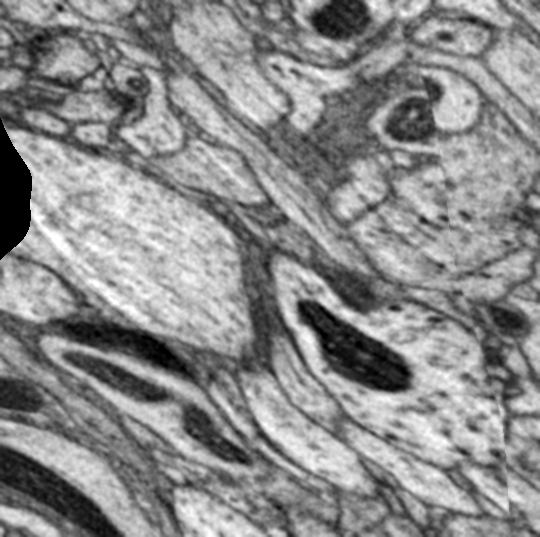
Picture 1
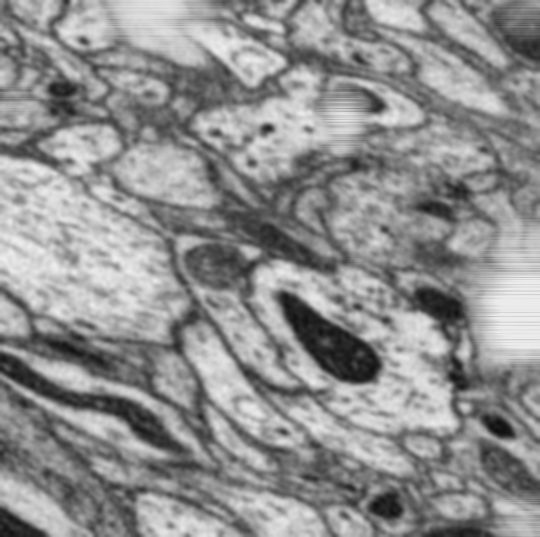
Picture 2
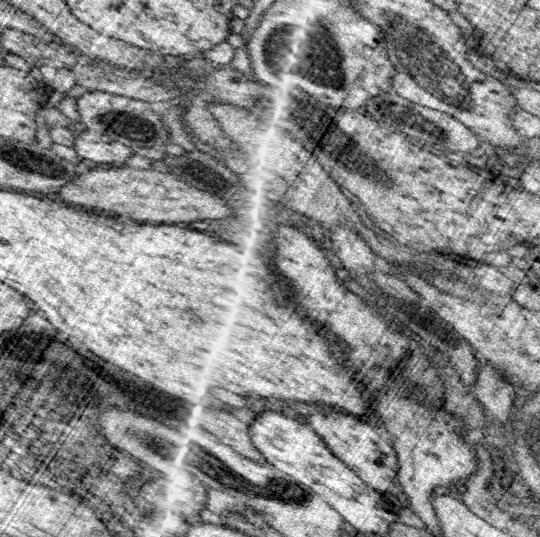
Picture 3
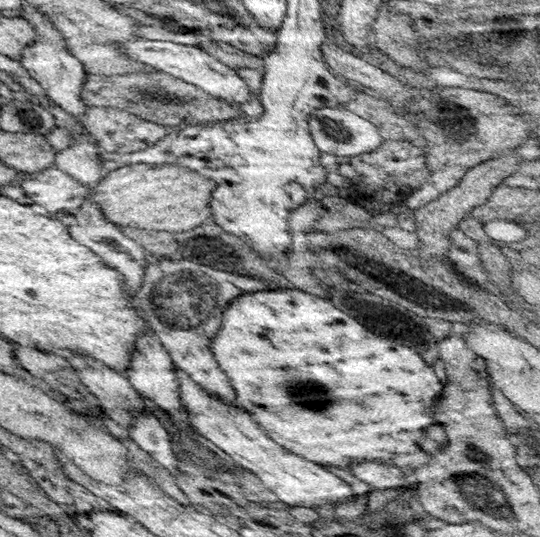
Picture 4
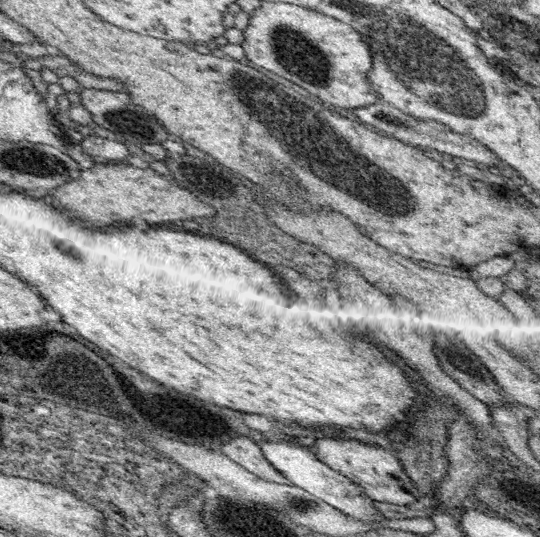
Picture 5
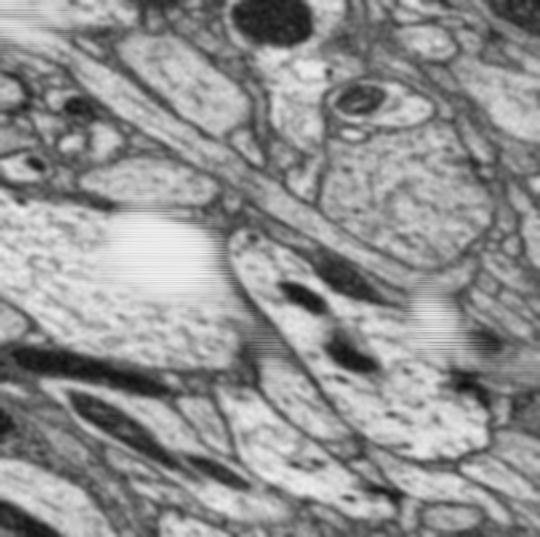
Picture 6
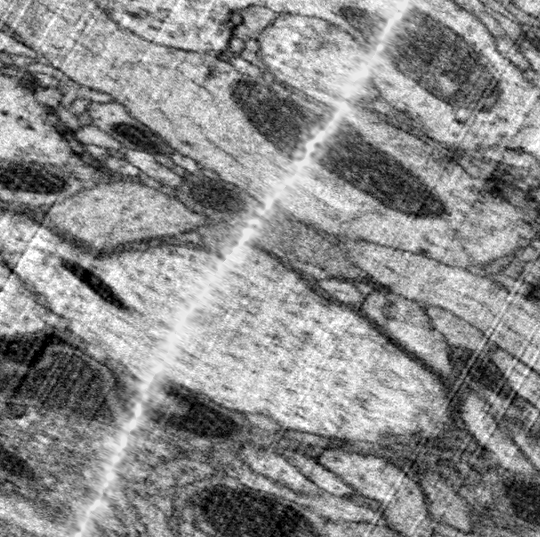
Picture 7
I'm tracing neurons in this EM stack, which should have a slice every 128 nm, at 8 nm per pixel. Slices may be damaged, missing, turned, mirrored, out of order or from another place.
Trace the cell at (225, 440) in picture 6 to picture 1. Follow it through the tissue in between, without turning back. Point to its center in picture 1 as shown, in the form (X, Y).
(222, 386)

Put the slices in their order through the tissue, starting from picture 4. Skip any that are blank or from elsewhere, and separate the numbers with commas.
4, 2, 1, 6, 3, 5, 7

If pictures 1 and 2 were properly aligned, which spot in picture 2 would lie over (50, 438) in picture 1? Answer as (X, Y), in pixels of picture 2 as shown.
(1, 470)

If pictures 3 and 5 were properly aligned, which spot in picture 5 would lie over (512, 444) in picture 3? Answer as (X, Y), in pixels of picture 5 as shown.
(522, 440)

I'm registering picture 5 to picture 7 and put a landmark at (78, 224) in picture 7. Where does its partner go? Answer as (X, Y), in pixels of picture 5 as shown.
(76, 217)

